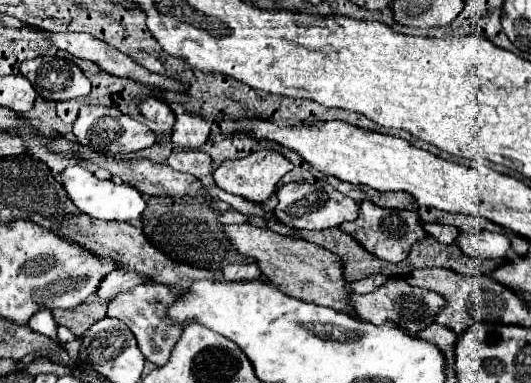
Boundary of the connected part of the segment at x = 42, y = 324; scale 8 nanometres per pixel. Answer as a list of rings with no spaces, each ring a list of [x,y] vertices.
[[[42,308],[42,310],[38,310],[38,312],[32,316],[32,330],[34,330],[34,332],[40,332],[40,334],[56,340],[56,328],[58,328],[58,324],[56,324],[56,320],[54,320],[52,310],[44,310],[44,308]]]

